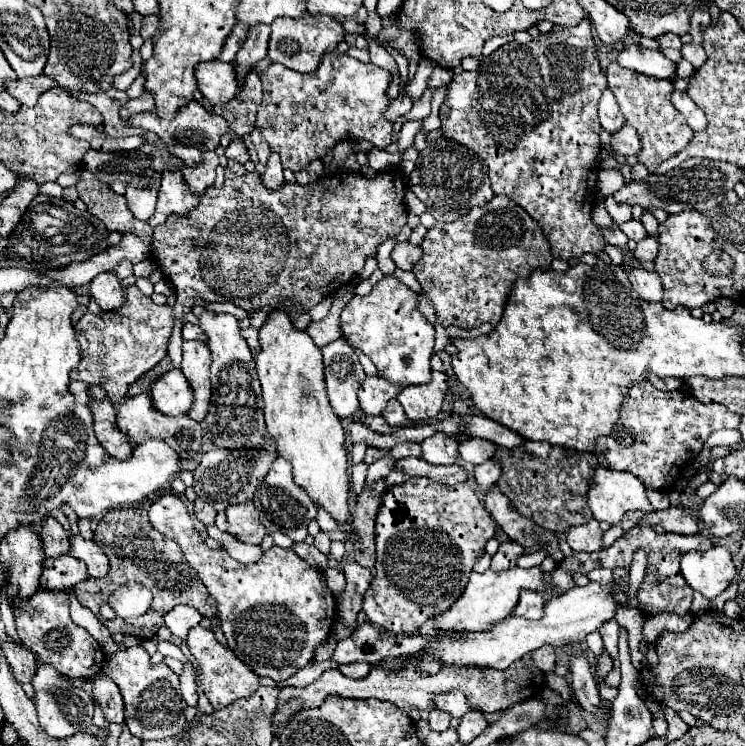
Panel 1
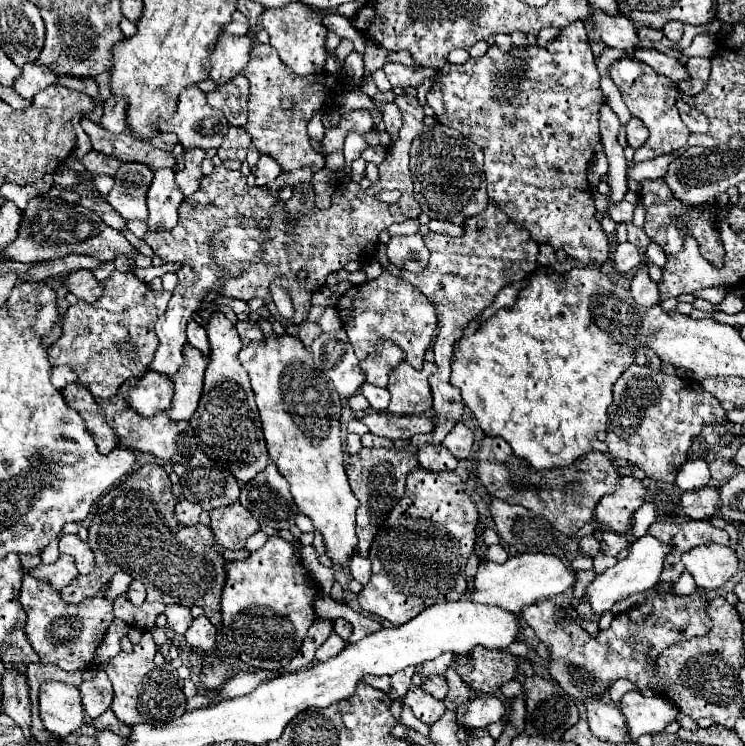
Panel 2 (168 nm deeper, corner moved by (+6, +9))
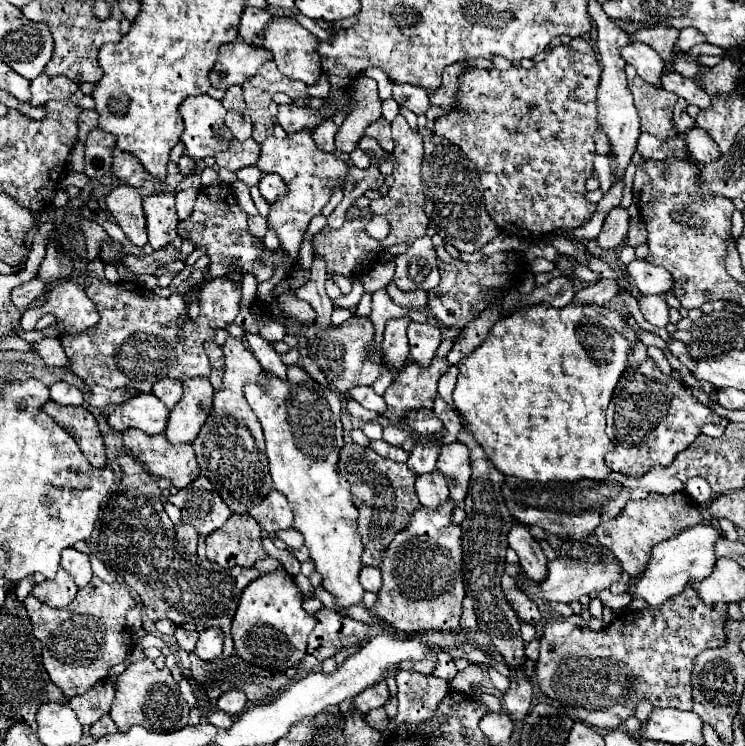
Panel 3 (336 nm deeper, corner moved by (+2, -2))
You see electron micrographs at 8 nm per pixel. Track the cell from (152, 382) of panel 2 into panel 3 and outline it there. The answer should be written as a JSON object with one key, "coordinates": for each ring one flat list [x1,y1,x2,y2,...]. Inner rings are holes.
{"coordinates":[[138,394,132,400,120,404,114,408,114,412,108,416,108,424,114,430,128,430,138,428,146,434,162,434,168,422,170,410,166,404,150,394]]}

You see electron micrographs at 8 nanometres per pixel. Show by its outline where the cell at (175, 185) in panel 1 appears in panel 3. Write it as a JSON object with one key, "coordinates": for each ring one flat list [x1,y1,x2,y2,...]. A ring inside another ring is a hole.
{"coordinates":[[162,192,144,198,144,216,148,228,148,242,154,250,164,248,166,244,174,242,178,214,174,206,174,194]]}

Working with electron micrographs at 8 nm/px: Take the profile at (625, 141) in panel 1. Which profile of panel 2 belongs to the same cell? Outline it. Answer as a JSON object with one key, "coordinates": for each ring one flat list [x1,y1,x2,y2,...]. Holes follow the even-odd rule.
{"coordinates":[[632,117,632,119,628,121,626,133,628,133,628,145,634,147,634,149,642,147,644,141,648,139,648,129,646,129,646,125,644,125,640,119,636,119,636,117]]}

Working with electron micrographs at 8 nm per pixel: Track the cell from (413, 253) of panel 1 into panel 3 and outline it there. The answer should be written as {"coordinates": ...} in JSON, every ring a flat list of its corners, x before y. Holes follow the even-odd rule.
{"coordinates":[[428,236,414,240,406,254,396,256,394,282,400,290,432,290,440,282,436,248]]}

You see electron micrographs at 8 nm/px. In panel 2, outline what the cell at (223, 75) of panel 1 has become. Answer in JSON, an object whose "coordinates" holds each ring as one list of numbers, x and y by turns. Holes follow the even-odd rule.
{"coordinates":[[222,35,210,55,210,61,212,61,210,79,214,79,218,85,228,83,248,65,250,51,252,51,252,37]]}

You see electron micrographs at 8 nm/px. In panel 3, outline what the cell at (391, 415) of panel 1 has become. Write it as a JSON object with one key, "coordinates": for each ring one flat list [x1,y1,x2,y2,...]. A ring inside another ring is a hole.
{"coordinates":[[370,386,352,388,350,396,352,396,356,402,360,402,364,408,368,408,368,410,374,410,374,412,378,412,378,414,384,414,384,412,386,412,386,402,384,402,384,398,382,398,380,394,376,394,374,388,370,388]]}

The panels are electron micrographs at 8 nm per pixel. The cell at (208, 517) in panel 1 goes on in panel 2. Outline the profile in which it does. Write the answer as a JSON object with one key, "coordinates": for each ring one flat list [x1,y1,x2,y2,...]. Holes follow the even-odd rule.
{"coordinates":[[178,501,176,509,174,509,174,517,180,521,180,525,186,525,186,527,192,527,192,525,198,525,198,515,202,513,202,507,196,505,196,503,190,503,190,501]]}

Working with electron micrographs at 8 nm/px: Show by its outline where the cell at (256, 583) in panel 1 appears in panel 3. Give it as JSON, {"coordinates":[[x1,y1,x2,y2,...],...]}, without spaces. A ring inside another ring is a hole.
{"coordinates":[[278,566,274,572,252,580,240,596,238,610,232,620,236,654,260,668,274,668,280,672,294,668,306,654,306,640,314,630,314,624,314,616,302,608,302,592,284,566]]}

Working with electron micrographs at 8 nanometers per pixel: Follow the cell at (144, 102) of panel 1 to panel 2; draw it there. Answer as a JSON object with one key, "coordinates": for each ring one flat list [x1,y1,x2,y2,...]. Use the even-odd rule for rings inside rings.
{"coordinates":[[110,97,104,103,104,115,100,117,98,125,108,129,110,133,122,133,126,131,126,101]]}

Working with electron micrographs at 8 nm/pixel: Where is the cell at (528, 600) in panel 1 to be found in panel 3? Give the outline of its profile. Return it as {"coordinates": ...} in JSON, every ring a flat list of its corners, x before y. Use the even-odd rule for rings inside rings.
{"coordinates":[[688,584,688,588,684,588,680,594,668,598,662,608,628,610,600,632,590,630,582,616,552,618,544,624,540,636,540,658,536,664,536,680,540,690,560,704,570,704,570,708,576,712,576,720,604,730,618,728,642,700,650,700,656,708,670,706,678,710,692,710,692,664,702,650,724,644,726,608,726,604,704,604,700,596,696,596,696,590]]}

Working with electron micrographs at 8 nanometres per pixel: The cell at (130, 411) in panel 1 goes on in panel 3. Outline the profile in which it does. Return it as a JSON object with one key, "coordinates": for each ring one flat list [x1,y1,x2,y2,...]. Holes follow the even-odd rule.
{"coordinates":[[134,428,124,430,124,432,122,432,122,438,124,438,124,446,130,450,130,454,132,454,138,462,142,462,142,464,148,468,150,474,172,480,172,484,174,484,176,488,188,486,188,484,200,474,200,470,198,470,198,460,196,460,196,454,194,454,192,444,170,444,164,434,150,436,150,434,140,432,140,430,134,430]]}

